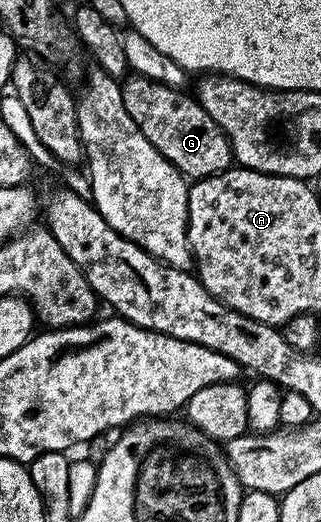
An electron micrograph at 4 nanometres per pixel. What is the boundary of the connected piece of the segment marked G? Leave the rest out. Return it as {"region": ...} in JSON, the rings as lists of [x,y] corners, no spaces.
{"region":[[[131,74],[121,82],[121,91],[130,119],[185,178],[203,180],[223,172],[233,164],[232,146],[228,137],[189,92],[170,88],[169,85],[136,74]]]}

